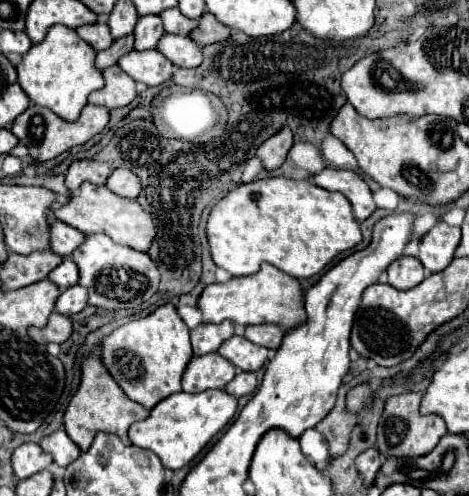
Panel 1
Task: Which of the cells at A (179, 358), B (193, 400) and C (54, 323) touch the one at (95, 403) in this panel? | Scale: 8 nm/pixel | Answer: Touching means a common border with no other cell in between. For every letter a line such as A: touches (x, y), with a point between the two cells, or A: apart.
A: touches (118, 383)
B: touches (132, 424)
C: apart

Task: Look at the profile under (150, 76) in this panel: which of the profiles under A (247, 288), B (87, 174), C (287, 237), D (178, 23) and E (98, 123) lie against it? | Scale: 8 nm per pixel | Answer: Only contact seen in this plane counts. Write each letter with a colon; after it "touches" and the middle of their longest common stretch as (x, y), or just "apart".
A: apart
B: apart
C: apart
D: apart
E: apart

